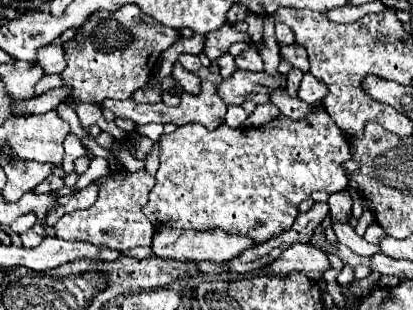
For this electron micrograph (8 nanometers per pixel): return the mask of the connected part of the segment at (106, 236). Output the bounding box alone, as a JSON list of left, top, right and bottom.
[55,170,155,252]

